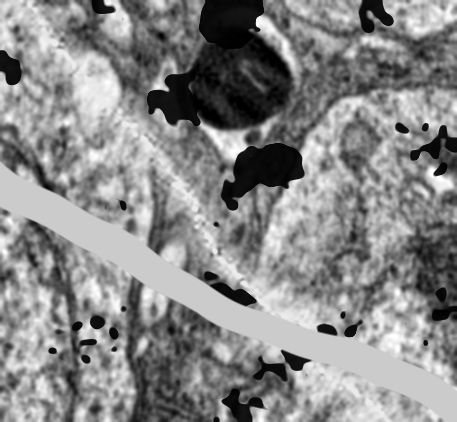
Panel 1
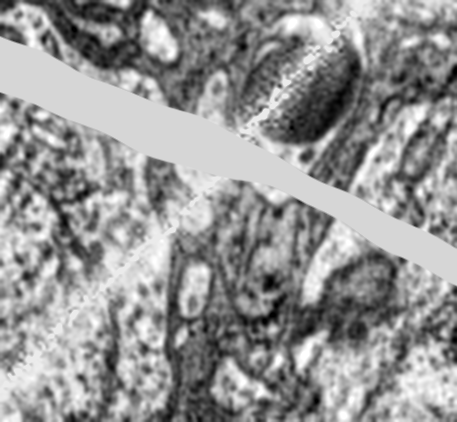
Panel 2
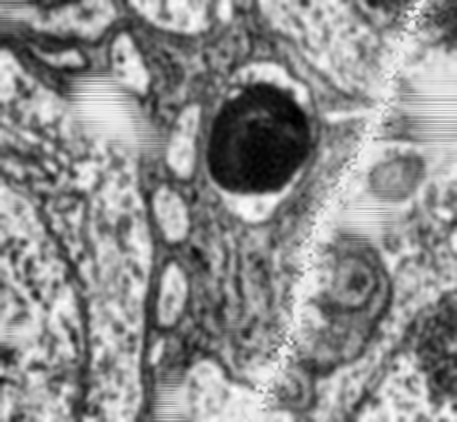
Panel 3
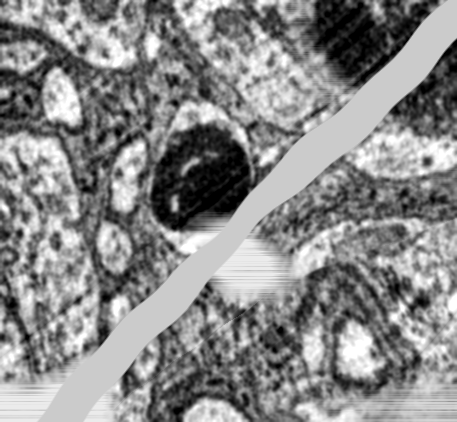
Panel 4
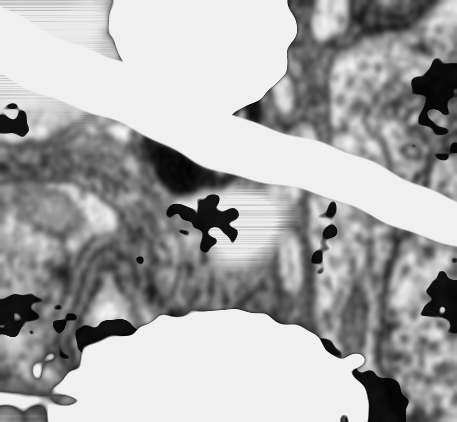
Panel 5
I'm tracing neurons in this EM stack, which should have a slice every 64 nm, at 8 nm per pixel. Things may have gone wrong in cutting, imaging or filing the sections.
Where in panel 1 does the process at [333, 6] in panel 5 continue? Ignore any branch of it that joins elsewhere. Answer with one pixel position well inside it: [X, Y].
[114, 22]

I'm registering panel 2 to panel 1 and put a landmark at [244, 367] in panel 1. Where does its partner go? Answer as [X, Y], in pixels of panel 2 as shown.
[272, 382]

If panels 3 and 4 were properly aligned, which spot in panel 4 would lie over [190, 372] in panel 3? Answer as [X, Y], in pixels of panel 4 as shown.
[195, 419]

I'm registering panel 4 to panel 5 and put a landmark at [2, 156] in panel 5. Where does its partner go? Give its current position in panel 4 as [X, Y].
[413, 191]

